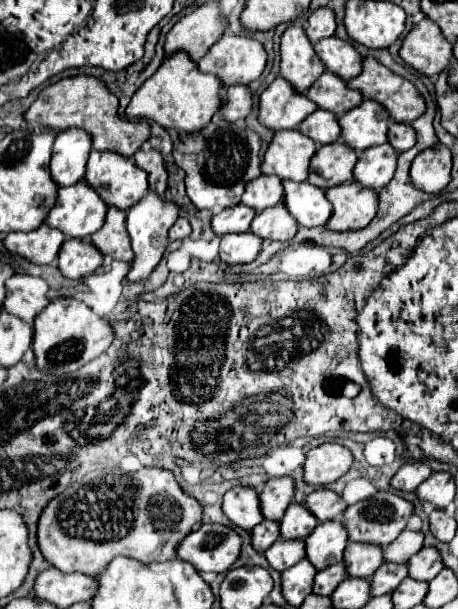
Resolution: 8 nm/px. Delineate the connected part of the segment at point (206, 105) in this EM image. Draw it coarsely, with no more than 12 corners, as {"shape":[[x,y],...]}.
{"shape":[[186,51],[166,57],[126,115],[200,131],[222,83]]}

